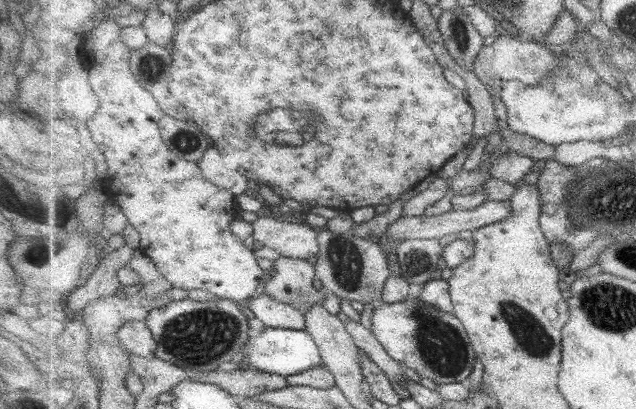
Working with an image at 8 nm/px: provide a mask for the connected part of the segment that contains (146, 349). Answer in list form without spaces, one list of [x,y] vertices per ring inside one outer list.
[[[145,320],[130,321],[118,331],[118,338],[122,342],[122,348],[128,354],[136,354],[142,358],[156,358],[158,343],[152,337],[152,331]]]

